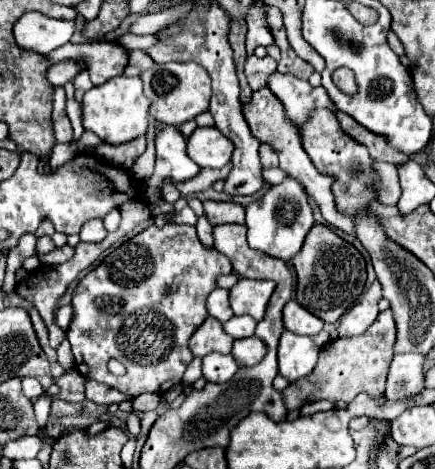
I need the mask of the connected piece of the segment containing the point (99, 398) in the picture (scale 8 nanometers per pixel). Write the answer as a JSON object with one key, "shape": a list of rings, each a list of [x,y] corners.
{"shape":[[[91,379],[85,383],[85,395],[89,401],[99,403],[99,405],[119,405],[121,401],[133,401],[131,395],[127,395],[127,393],[123,395],[121,391],[111,389],[111,387],[91,381]]]}

